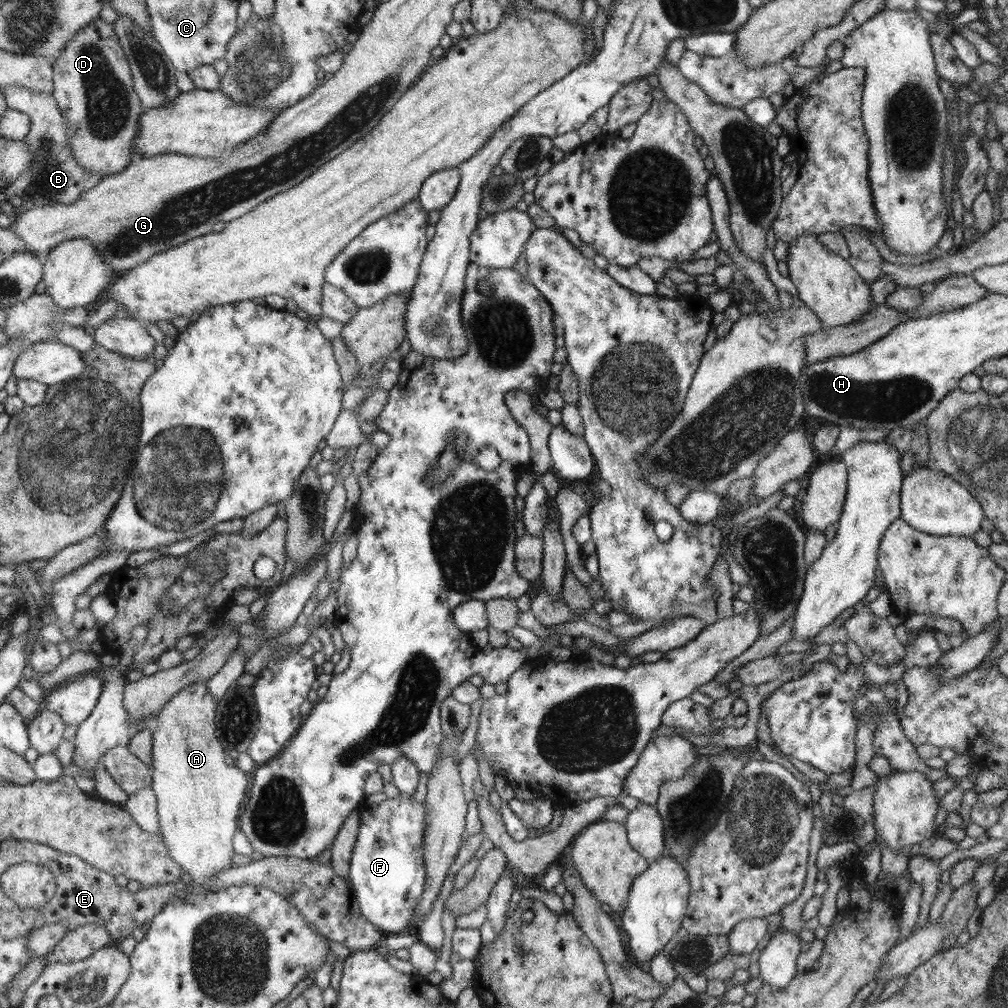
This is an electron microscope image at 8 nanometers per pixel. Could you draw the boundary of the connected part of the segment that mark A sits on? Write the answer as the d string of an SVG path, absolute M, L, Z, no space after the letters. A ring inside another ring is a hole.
M203 682L190 683L182 687L157 714L154 728L152 749L152 790L157 798L157 813L162 833L162 840L168 854L189 874L194 882L202 885L208 893L209 883L216 880L216 874L232 868L232 858L236 856L233 849L234 833L239 831L240 806L244 800L248 776L236 764L226 764L225 750L218 742L215 730L217 700L210 694Z

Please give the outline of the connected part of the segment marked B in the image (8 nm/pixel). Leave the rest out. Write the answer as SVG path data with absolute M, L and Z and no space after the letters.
M16 84L1 89L9 108L27 114L31 122L30 132L24 138L33 156L31 167L8 184L8 190L22 200L30 200L36 207L74 204L81 194L94 188L101 178L95 172L82 168L74 159L69 135L71 126L57 108L56 99L52 94L35 93Z

